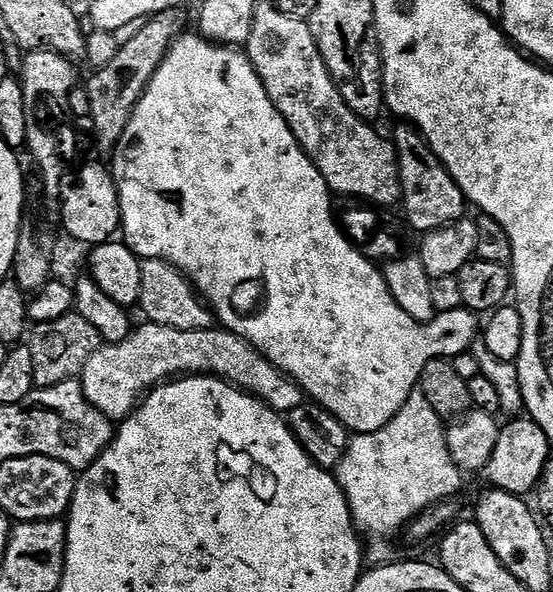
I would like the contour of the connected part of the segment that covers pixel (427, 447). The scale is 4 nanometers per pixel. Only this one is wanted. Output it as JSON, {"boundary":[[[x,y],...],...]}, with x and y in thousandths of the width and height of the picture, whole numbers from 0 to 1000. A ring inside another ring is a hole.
{"boundary":[[[763,660],[743,664],[725,694],[718,694],[718,701],[711,701],[711,708],[696,715],[696,721],[673,731],[640,733],[629,743],[624,769],[604,801],[627,845],[635,878],[658,909],[711,905],[729,885],[731,892],[781,853],[816,843],[830,826],[830,806],[834,807],[834,796],[823,787],[808,760],[803,713],[790,694],[776,688]]]}

